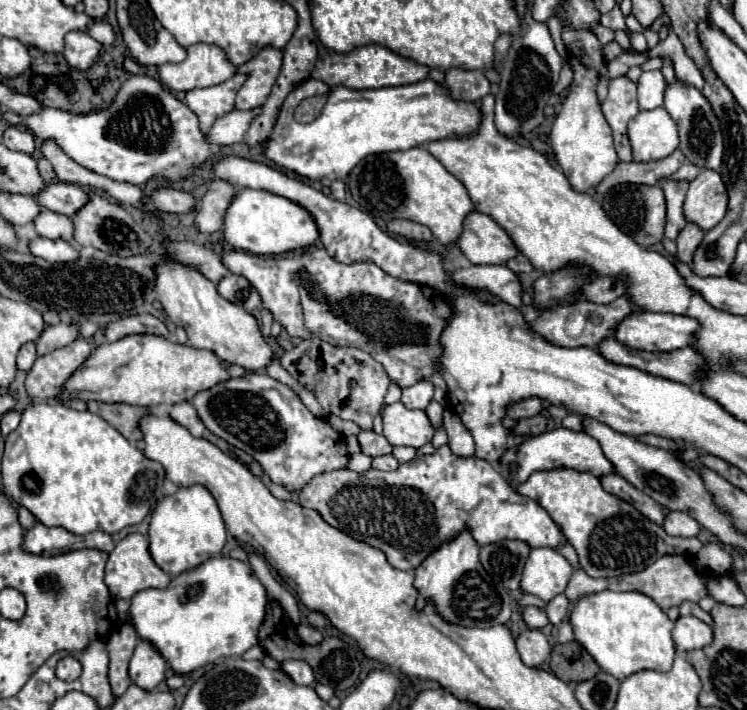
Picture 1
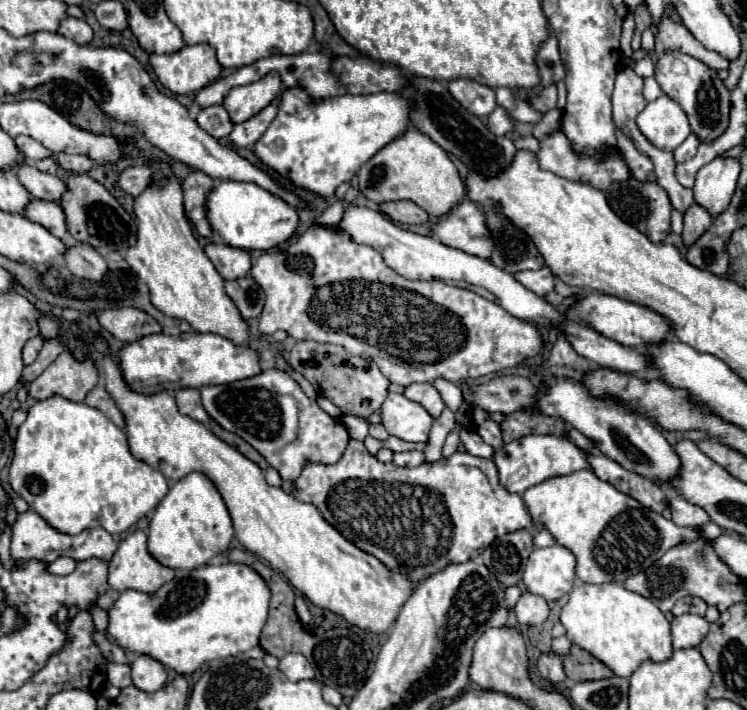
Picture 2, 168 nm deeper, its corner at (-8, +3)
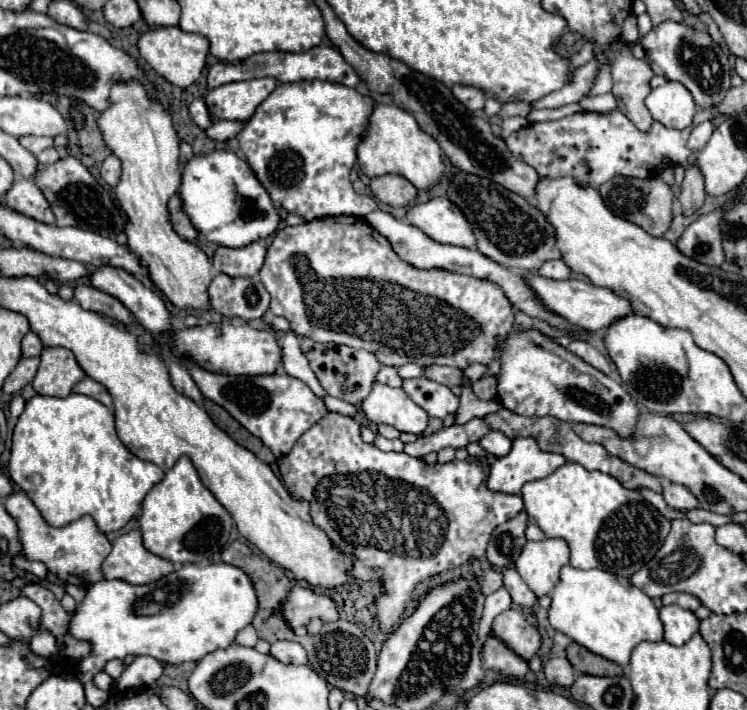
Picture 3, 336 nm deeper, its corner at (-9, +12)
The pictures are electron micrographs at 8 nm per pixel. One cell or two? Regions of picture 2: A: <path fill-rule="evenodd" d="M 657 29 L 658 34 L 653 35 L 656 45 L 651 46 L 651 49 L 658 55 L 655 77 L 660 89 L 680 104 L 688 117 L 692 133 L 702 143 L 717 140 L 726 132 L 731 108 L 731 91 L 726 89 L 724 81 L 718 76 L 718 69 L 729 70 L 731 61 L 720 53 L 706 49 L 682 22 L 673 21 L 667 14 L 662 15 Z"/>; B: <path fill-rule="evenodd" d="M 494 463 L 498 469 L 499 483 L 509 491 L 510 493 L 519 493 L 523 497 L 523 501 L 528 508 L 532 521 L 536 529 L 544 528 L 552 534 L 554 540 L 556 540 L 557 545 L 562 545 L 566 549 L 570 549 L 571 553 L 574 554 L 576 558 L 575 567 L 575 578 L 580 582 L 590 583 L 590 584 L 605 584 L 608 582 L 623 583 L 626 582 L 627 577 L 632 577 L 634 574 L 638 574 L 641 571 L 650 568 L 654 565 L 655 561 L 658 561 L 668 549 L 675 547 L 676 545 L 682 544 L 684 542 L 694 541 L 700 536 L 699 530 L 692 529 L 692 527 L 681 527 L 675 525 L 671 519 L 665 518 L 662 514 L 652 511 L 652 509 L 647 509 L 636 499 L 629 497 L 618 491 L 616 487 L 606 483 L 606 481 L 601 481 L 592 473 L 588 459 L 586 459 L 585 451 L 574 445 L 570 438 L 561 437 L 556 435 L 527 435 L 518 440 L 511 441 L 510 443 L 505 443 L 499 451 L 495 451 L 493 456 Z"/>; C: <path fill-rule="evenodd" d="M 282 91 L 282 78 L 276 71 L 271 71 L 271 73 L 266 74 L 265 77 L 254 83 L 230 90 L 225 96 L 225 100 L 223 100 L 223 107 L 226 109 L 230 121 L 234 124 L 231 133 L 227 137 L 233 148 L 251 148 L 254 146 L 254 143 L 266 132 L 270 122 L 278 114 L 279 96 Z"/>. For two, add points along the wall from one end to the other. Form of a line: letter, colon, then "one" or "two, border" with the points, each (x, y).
A: two, border (658, 56), (666, 50), (678, 50), (702, 60), (717, 70)
B: two, border (588, 468), (546, 478), (530, 486), (521, 496)
C: two, border (278, 98), (276, 97), (250, 118), (234, 124)

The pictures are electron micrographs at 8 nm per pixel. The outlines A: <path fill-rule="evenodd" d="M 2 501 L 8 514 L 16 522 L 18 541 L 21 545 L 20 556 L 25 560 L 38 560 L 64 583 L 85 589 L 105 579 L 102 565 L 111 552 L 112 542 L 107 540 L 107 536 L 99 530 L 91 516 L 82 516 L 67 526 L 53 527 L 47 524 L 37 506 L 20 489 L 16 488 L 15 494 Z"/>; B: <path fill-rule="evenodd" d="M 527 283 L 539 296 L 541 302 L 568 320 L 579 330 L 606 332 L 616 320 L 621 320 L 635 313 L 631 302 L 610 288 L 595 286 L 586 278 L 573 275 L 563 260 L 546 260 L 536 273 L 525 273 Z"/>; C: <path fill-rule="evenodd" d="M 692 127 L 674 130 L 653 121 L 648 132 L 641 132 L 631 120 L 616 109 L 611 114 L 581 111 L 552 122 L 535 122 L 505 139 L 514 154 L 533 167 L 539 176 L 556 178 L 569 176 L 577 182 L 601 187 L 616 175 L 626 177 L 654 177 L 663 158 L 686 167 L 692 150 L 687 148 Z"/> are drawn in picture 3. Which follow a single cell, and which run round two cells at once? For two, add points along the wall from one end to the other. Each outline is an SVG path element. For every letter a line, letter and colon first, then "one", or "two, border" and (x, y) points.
A: one
B: two, border (535, 273), (544, 278), (557, 280), (566, 279), (574, 275)
C: one

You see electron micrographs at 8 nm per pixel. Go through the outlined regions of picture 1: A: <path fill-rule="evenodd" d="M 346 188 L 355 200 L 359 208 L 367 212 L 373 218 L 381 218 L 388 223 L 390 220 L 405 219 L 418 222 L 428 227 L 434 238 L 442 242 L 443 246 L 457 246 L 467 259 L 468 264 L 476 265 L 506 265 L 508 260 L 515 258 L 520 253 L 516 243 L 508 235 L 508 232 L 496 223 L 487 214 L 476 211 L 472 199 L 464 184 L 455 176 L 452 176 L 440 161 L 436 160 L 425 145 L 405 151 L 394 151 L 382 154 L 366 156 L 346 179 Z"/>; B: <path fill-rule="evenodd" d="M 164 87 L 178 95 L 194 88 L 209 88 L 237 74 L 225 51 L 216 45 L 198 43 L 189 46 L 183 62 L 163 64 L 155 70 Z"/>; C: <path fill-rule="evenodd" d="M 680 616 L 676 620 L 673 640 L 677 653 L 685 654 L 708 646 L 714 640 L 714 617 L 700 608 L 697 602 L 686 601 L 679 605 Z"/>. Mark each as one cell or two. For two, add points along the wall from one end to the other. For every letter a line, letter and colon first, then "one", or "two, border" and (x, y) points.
A: two, border (475, 211), (470, 212), (463, 219), (462, 230), (458, 235), (456, 245)
B: one
C: two, border (680, 616), (693, 615), (711, 625)

